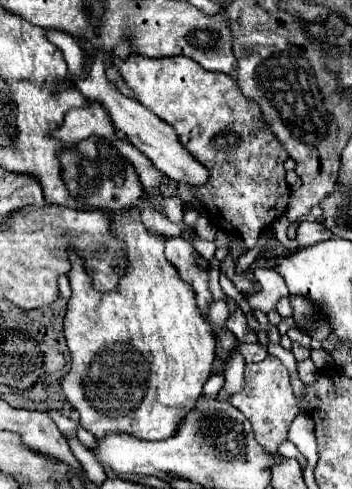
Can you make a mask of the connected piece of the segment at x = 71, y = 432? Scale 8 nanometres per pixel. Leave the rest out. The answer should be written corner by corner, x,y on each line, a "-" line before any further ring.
47,412
47,414
53,418
53,422
55,422
57,428
63,432
65,438
77,436
77,430
79,430
79,422
77,422
77,420
71,420
71,418
63,416
61,412

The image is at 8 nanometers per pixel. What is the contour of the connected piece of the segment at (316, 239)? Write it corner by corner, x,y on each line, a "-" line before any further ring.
301,222
297,228
297,236
295,236
299,246
319,244
319,242
331,240
331,238
335,238
333,232
329,232
321,222

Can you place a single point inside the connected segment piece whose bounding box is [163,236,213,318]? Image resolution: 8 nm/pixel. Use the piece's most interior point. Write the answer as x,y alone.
179,252

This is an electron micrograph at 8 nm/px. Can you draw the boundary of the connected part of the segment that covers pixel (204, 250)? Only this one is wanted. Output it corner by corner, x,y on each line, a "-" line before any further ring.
195,236
195,242
193,242
193,244
197,246
197,250
201,252
201,256
203,256
203,258
211,260
211,258
215,256
215,242
207,242
207,240
203,240
203,238

